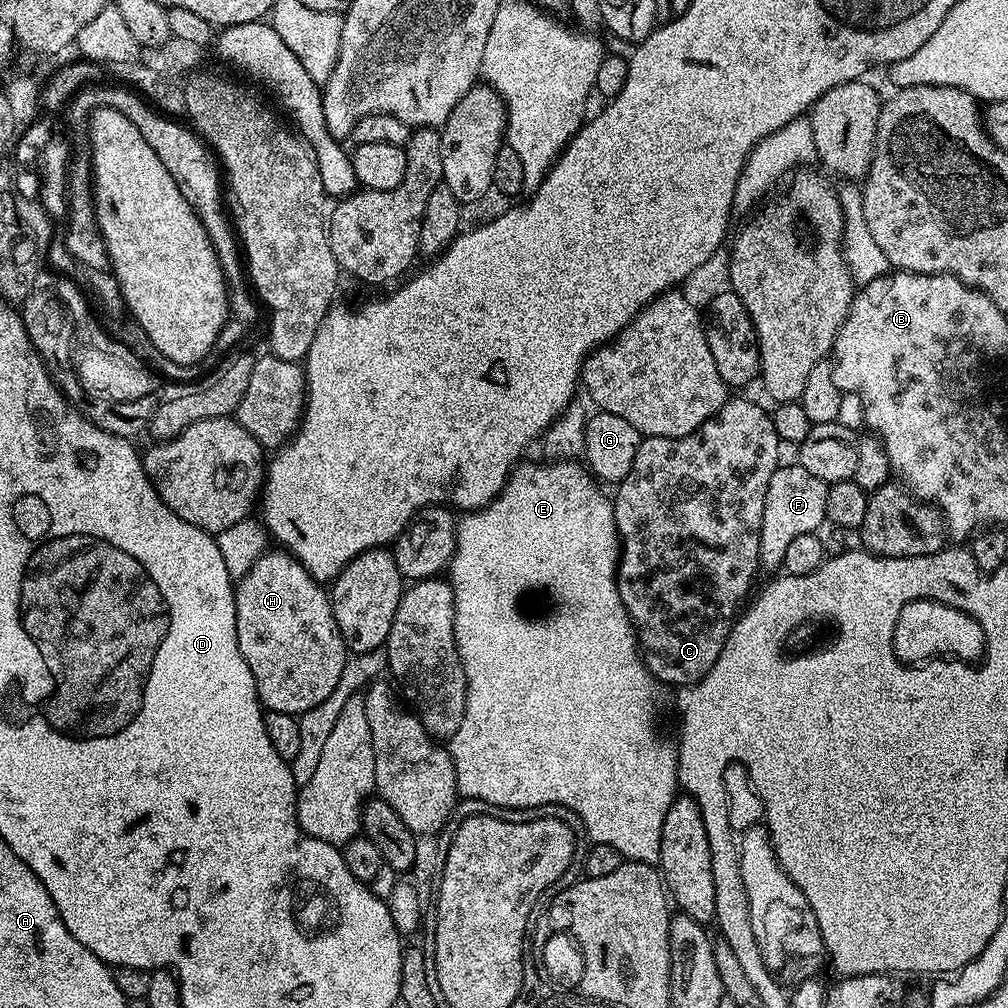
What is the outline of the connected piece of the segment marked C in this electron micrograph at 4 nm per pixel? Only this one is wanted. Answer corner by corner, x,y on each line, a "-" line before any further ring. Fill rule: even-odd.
729,398
709,420
702,422
702,426
698,426
698,430
694,430
690,434
678,438
643,437
638,446
638,454
634,454
634,466
630,466
630,474
626,474
626,478
622,478
620,483
615,485
614,518
616,519
616,532
620,536
620,567
616,569
616,589
626,606
628,617
632,620
632,627
636,629
639,647
643,649
644,665
661,685
688,684
688,686
695,686
703,676
709,675
712,669
719,665
725,655
724,643
728,640
728,631
731,628
733,631
733,617
737,615
738,609
745,603
744,595
748,591
750,591
749,593
753,591
752,583
756,580
756,572
761,571
762,510
766,506
766,490
770,486
770,478
776,473
782,460
780,448
782,449
782,441
774,430
774,422
767,407
764,409
762,405
755,404
752,400

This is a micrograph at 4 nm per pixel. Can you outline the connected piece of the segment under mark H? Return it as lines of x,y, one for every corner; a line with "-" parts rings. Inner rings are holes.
264,551
235,585
238,650
242,650
242,658
246,658
250,674
254,674
261,705
270,712
299,717
302,712
324,702
333,693
350,653
338,630
325,585
312,577
291,552
275,551

